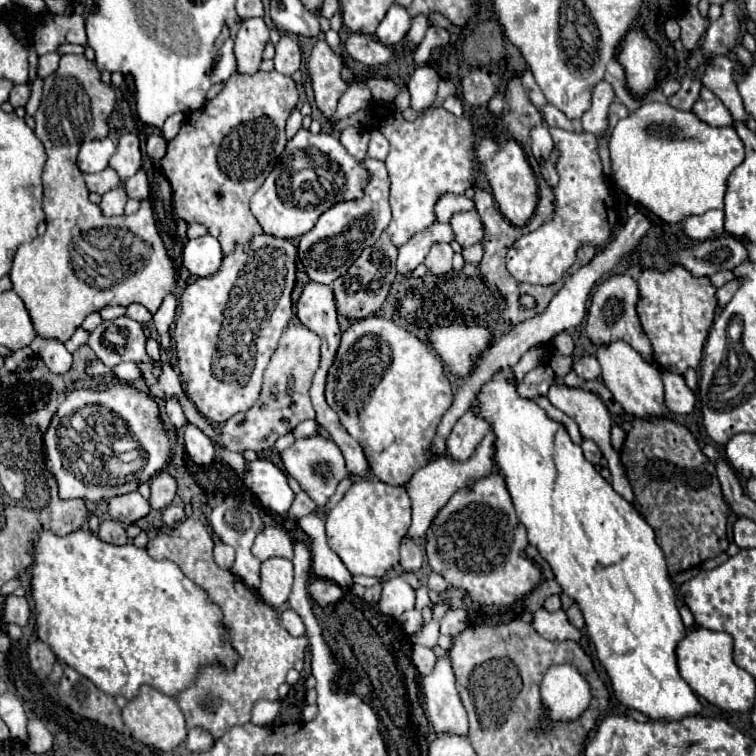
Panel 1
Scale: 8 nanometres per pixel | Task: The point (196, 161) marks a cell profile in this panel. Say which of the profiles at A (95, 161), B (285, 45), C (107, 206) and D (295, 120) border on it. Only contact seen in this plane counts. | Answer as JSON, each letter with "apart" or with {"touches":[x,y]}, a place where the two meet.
{"A":"apart","B":{"touches":[281,72]},"C":"apart","D":{"touches":[286,122]}}

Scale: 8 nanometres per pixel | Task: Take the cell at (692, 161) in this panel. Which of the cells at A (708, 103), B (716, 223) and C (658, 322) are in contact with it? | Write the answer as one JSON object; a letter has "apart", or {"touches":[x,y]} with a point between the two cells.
{"A":{"touches":[707,122]},"B":{"touches":[701,213]},"C":"apart"}

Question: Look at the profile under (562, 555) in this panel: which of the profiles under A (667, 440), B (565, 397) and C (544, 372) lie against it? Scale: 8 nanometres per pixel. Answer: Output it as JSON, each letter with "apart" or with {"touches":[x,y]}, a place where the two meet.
{"A":{"touches":[655,538]},"B":{"touches":[620,494]},"C":{"touches":[521,396]}}

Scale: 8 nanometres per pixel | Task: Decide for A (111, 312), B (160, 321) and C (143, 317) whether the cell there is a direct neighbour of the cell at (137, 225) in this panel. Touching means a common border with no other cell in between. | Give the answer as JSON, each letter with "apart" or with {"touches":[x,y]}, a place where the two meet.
{"A":{"touches":[113,304]},"B":{"touches":[162,302]},"C":{"touches":[143,306]}}

